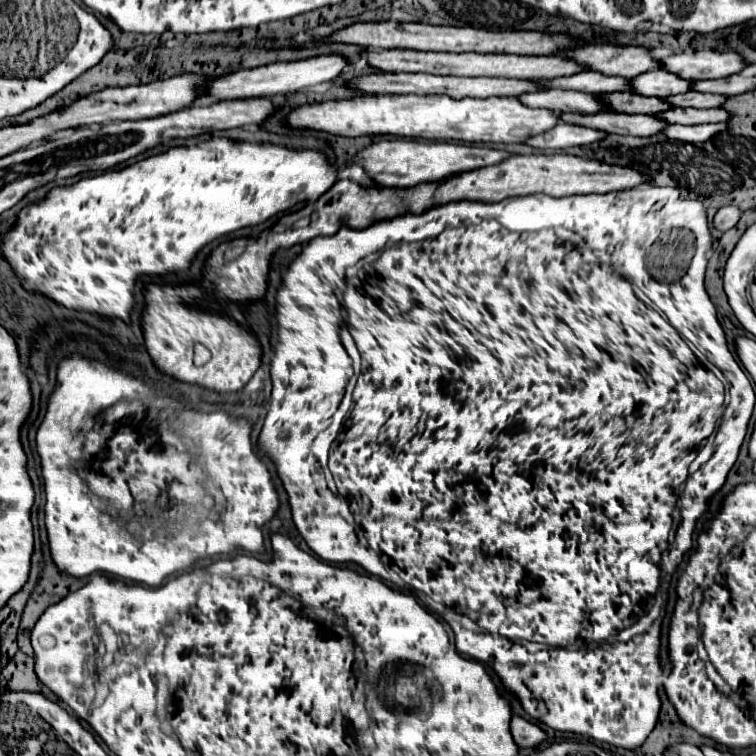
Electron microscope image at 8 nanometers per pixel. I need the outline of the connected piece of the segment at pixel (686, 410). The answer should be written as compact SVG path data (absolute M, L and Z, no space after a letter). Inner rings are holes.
M646 186L646 188L634 188L634 190L622 190L622 192L608 192L608 194L590 194L590 196L564 196L564 198L552 198L552 196L544 196L544 194L532 194L532 196L526 196L526 198L528 198L528 200L532 200L532 202L530 202L530 206L532 206L532 230L539 230L539 231L534 231L534 232L523 232L523 233L522 233L522 232L512 232L512 230L506 230L506 228L504 228L504 226L500 226L500 222L494 222L494 220L500 220L500 218L504 218L504 214L510 214L510 212L514 212L514 210L512 210L512 208L510 208L510 206L512 206L512 204L514 204L514 202L516 202L516 198L510 198L510 200L502 200L502 202L496 202L496 204L488 204L488 202L486 202L486 204L484 204L484 202L474 202L474 200L458 200L458 202L450 202L450 204L442 204L442 206L436 206L436 208L428 208L428 210L426 210L426 212L422 212L422 214L412 214L412 212L408 212L408 214L404 214L404 216L396 216L396 218L392 218L392 220L378 220L378 222L374 222L374 224L372 224L372 226L368 226L368 228L362 228L362 230L352 230L352 228L342 228L342 230L338 230L338 232L336 232L336 234L334 234L334 236L320 236L320 238L314 238L314 240L310 240L310 242L308 242L308 246L306 246L306 248L304 248L304 250L302 250L302 254L300 254L300 256L298 256L298 258L296 258L296 260L294 260L294 262L292 262L292 266L290 266L290 268L288 268L288 272L286 272L286 276L284 276L284 280L282 280L282 288L280 288L280 290L278 290L278 296L276 296L276 304L278 304L278 306L276 306L276 322L278 322L278 344L276 344L276 350L274 350L274 358L272 358L272 386L274 386L274 388L272 388L272 398L270 398L270 406L268 406L268 414L266 414L266 420L264 420L264 426L262 426L262 432L260 432L260 436L258 436L258 450L262 450L262 452L264 452L264 454L266 454L266 456L268 456L268 458L270 458L270 460L272 460L272 462L274 462L274 466L276 466L276 474L278 474L278 478L280 478L280 482L282 482L282 486L284 486L284 490L286 490L286 494L288 494L288 504L290 504L290 510L292 510L292 520L294 520L294 524L296 524L296 528L298 528L298 532L300 532L300 534L302 534L302 538L304 538L304 540L306 540L306 544L308 544L308 546L310 546L310 550L312 550L312 552L314 552L314 554L316 554L316 556L320 556L320 558L322 558L322 560L326 560L326 562L354 562L354 564L360 564L360 566L362 566L362 568L366 568L366 570L368 570L368 572L370 572L370 574L374 574L374 576L378 576L378 578L384 578L384 580L383 580L383 581L385 581L385 582L387 582L387 581L388 581L388 582L390 582L390 583L392 583L392 584L396 584L396 585L397 585L397 586L400 586L400 584L401 584L401 585L403 585L403 587L405 587L405 588L406 588L406 589L412 589L412 590L413 590L413 591L415 591L415 590L422 590L422 592L424 592L424 594L428 594L428 596L430 596L430 598L434 598L434 602L442 602L442 604L444 604L444 606L446 606L446 608L452 608L452 610L458 610L458 614L464 614L464 616L468 616L468 618L474 618L474 622L478 622L478 618L482 618L482 614L478 614L478 612L488 612L488 618L490 618L490 620L488 620L488 622L494 622L494 630L502 630L502 634L482 634L482 630L466 630L466 628L464 628L464 624L462 624L462 622L454 622L454 618L450 618L450 626L452 626L452 630L454 630L454 634L456 634L456 648L458 648L458 652L462 652L462 654L466 654L466 656L470 656L470 658L474 658L474 660L480 660L480 662L484 662L484 664L488 664L488 666L490 666L490 668L494 668L494 672L496 672L496 674L498 674L498 676L500 676L500 678L502 678L502 682L504 682L504 684L506 684L506 688L508 688L508 690L512 690L512 692L514 692L514 694L516 694L516 696L518 696L518 698L520 698L520 702L522 702L522 706L524 706L524 710L526 710L526 712L528 712L528 714L530 714L530 716L532 716L532 718L536 718L536 720L540 720L540 722L544 722L544 724L546 724L546 726L550 726L550 728L554 728L554 730L562 730L562 732L574 732L574 734L582 734L582 736L586 736L586 738L592 738L592 740L596 740L596 742L604 742L604 744L610 744L610 746L618 746L618 748L628 748L628 750L632 750L632 748L638 748L638 746L640 746L640 744L642 744L642 742L644 742L644 740L646 740L646 738L648 738L648 734L650 734L650 732L652 732L652 728L654 728L654 724L656 724L656 720L658 720L658 712L660 712L660 698L658 698L658 684L660 684L660 666L658 666L658 644L660 644L660 642L658 642L658 636L660 636L660 632L661 632L661 621L654 621L654 623L653 623L653 624L652 624L652 627L651 627L651 628L650 628L650 629L649 629L649 630L648 630L648 631L647 631L647 632L646 632L646 633L645 633L645 634L642 634L642 636L634 636L634 638L632 638L632 640L630 640L630 642L606 642L606 638L610 638L610 636L616 636L616 634L618 634L618 630L622 630L622 628L626 628L626 626L630 626L630 624L632 624L632 622L634 622L634 620L636 620L636 618L638 618L638 614L644 614L644 612L646 612L646 610L648 610L648 608L650 608L650 606L652 606L652 604L648 604L648 598L650 598L650 596L654 596L654 592L656 592L656 590L658 590L658 584L660 584L660 556L662 556L662 552L664 552L664 550L662 550L662 546L668 546L668 532L670 532L670 528L672 528L672 512L674 512L674 510L676 510L676 508L674 508L674 504L676 504L676 502L674 502L674 500L678 500L678 494L680 494L680 486L682 486L682 482L684 482L684 480L686 480L686 476L688 476L688 466L689 466L689 475L690 475L690 478L688 478L688 480L686 480L686 490L684 490L684 492L682 492L682 498L680 498L680 500L678 500L678 508L680 508L680 526L678 526L678 530L676 530L676 528L677 528L677 526L673 526L673 528L672 528L672 530L671 530L671 532L670 532L670 534L669 534L669 544L670 544L670 546L668 546L668 566L670 566L670 568L672 568L672 570L674 570L674 568L676 568L676 566L678 566L678 564L680 564L680 562L682 562L682 558L684 558L684 554L686 554L686 552L688 552L688 550L690 550L690 548L692 548L692 532L694 532L694 524L696 524L696 520L698 520L698 518L700 518L700 516L702 516L702 514L704 514L704 512L706 512L706 502L708 502L708 498L710 498L710 496L712 496L712 494L714 494L714 492L718 492L718 490L720 490L720 488L722 488L722 484L724 484L724 480L726 480L726 474L728 474L728 472L730 472L730 468L732 468L732 464L734 464L734 462L736 462L736 458L738 458L738 450L740 450L740 446L742 446L742 440L744 440L744 436L746 436L746 430L748 430L748 420L750 420L750 416L752 416L752 408L754 408L754 390L752 390L752 384L750 384L750 380L748 380L748 378L746 378L746 374L744 374L744 370L742 370L742 368L740 368L740 366L738 366L738 362L736 362L736 360L734 360L734 358L732 358L732 354L730 354L730 350L728 350L728 346L726 346L726 338L724 338L724 332L722 332L722 328L720 328L720 324L718 324L718 318L716 318L716 308L714 308L714 304L712 304L712 302L710 302L710 298L708 298L708 294L706 294L706 288L704 288L704 272L706 272L706 264L708 264L708 258L706 258L706 252L708 252L708 250L710 250L710 248L712 248L712 236L710 236L710 228L708 228L708 216L706 216L706 208L704 208L704 204L702 204L702 202L698 202L698 200L684 200L684 198L680 198L680 194L678 194L678 190L674 190L674 188L660 188L660 186ZM372 254L374 254L374 256L378 256L378 254L380 254L380 256L378 256L378 260L376 260L376 262L372 262L372 266L370 266L370 268L372 268L372 274L362 274L362 276L358 276L358 282L350 282L350 284L348 284L348 288L346 288L346 292L344 292L344 300L342 300L342 292L343 292L343 291L344 291L344 290L345 290L345 289L344 289L344 288L345 288L345 284L346 284L346 282L347 282L347 278L346 278L346 275L345 275L345 272L346 272L346 268L348 268L348 267L351 267L351 266L354 266L354 265L356 265L356 262L360 262L360 260L362 260L362 258L366 258L366 256L372 256ZM638 293L644 293L644 294L645 294L645 295L646 295L646 296L648 296L648 298L649 298L649 299L650 299L650 300L651 300L651 301L650 301L650 300L648 300L648 299L646 299L646 298L647 298L647 297L646 297L646 296L643 296L643 299L645 299L645 301L646 301L646 302L647 302L647 305L651 305L651 306L647 306L647 305L646 305L646 304L645 304L645 303L644 303L644 302L642 302L642 300L638 300L638 298L636 298L636 297L638 297ZM341 302L342 302L342 304L344 304L344 308L346 308L346 310L348 310L348 320L346 320L346 324L348 324L348 330L350 330L350 334L352 334L352 338L354 338L354 342L356 342L356 346L358 346L358 350L360 350L360 355L359 355L359 356L358 356L358 357L354 357L354 358L353 358L353 359L352 359L352 360L350 360L350 356L348 356L348 352L346 352L346 350L344 350L344 346L342 346L342 340L340 340L340 328L342 328L342 324L344 324L344 318L342 318L342 304L341 304ZM714 368L720 368L720 370L722 370L722 374L724 374L724 376L726 376L726 379L725 379L725 378L724 378L724 379L723 379L723 382L724 382L724 386L725 386L725 400L724 400L724 386L722 386L722 382L720 382L720 380L718 380L718 378L716 378L716 376L714 376L714 372L710 372L710 370L711 370L711 371L719 371L719 370L718 370L718 369L714 369ZM332 414L334 414L334 415L333 415L333 417L332 417L332 419L331 419L331 424L330 424L330 425L329 425L329 427L328 427L328 428L327 428L327 429L326 429L326 430L324 430L324 431L322 431L322 422L324 422L324 420L328 420L328 418L330 418L330 416L332 416ZM336 494L337 494L337 495L338 495L338 496L339 496L339 497L341 497L341 498L342 498L342 499L344 499L344 500L345 500L345 501L346 501L346 502L347 502L347 503L348 503L348 505L349 505L349 508L350 508L350 511L351 511L351 513L352 513L352 515L343 515L343 517L346 517L346 518L347 518L347 520L349 520L349 521L353 521L353 523L355 523L355 526L356 526L356 527L357 527L357 530L354 530L354 528L352 528L352 526L350 526L350 524L348 524L348 522L346 522L346 520L344 520L344 518L342 518L342 516L340 516L340 498L338 498L338 496L336 496ZM358 535L364 535L364 537L365 537L365 536L366 536L366 537L365 537L365 538L366 538L366 540L367 540L367 543L368 543L368 546L364 546L364 544L362 544L362 542L360 542L360 540L358 540ZM518 638L522 638L522 640L530 640L530 642L540 642L540 644L546 644L546 646L548 646L548 648L542 648L542 650L538 650L538 652L534 652L534 654L532 654L532 652L528 652L528 648L526 648L526 646L524 646L524 644L520 644L520 642L518 642Z

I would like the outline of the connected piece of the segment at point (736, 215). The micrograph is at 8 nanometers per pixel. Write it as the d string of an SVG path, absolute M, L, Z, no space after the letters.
M724 206L724 208L720 208L720 210L716 212L716 216L714 216L714 226L716 226L720 232L726 232L726 230L730 230L730 228L734 228L734 226L738 224L740 216L742 216L742 212L740 212L736 206Z

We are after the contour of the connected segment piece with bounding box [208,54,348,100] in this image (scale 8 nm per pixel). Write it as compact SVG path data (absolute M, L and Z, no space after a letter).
M322 54L312 56L306 60L292 60L292 62L274 62L250 70L240 70L234 74L228 74L224 78L218 78L210 84L208 94L222 98L222 100L234 100L234 98L252 98L252 96L276 96L276 94L290 94L298 92L310 86L316 86L320 82L330 81L340 76L342 68L348 66L348 60L342 54Z

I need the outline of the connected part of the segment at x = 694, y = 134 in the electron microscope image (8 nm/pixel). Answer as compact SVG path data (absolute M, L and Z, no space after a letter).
M672 124L666 128L666 136L682 142L708 142L714 138L714 134L720 134L726 130L726 124L700 124L700 126L680 126Z

